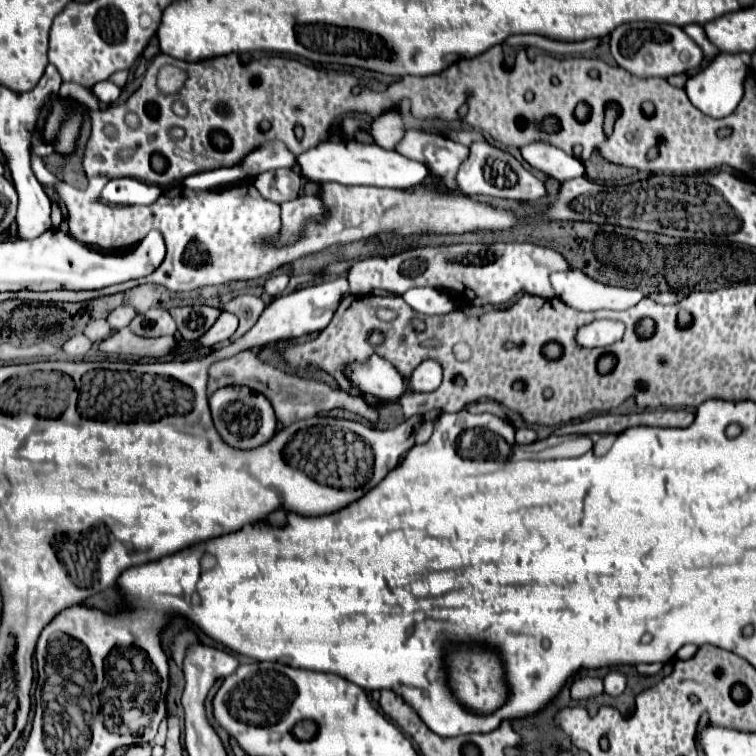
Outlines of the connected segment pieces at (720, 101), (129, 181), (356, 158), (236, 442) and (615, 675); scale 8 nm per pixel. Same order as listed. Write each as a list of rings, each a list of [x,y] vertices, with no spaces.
[[[741,52],[739,56],[727,54],[715,60],[717,62],[711,62],[705,70],[691,76],[684,88],[693,106],[697,106],[701,112],[705,112],[711,118],[725,118],[737,108],[737,104],[743,98],[743,80],[751,68],[751,56],[747,52]]]
[[[115,178],[109,180],[101,192],[107,204],[153,204],[161,194],[159,186],[139,182],[135,178]]]
[[[357,140],[343,142],[323,142],[297,158],[301,176],[317,186],[327,182],[337,184],[365,184],[365,186],[383,186],[383,188],[411,188],[421,184],[429,176],[429,168],[417,160],[405,158],[395,150],[385,150],[375,144],[361,144]]]
[[[221,388],[209,398],[215,428],[225,444],[237,450],[253,450],[267,444],[277,432],[277,420],[273,408],[265,396],[251,392],[249,388]]]
[[[611,670],[607,676],[605,676],[605,692],[609,696],[619,696],[623,694],[623,690],[627,688],[627,676],[619,670]]]

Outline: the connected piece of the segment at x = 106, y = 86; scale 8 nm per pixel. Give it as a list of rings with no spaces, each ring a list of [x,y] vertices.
[[[109,80],[95,84],[91,90],[93,90],[93,94],[99,98],[99,102],[103,102],[103,104],[113,104],[113,102],[119,98],[119,94],[121,94],[121,88],[115,86],[115,84],[109,82]]]

